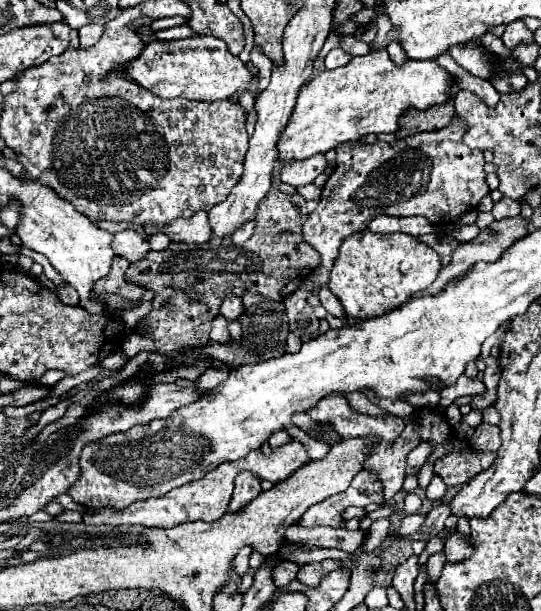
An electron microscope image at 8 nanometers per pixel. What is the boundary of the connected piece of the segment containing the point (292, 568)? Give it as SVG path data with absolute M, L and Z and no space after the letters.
M282 561L282 563L278 563L276 569L274 569L274 573L272 573L276 587L280 589L280 587L286 587L290 581L294 581L296 575L298 575L298 571L300 571L300 567L302 565L298 565L294 561Z

